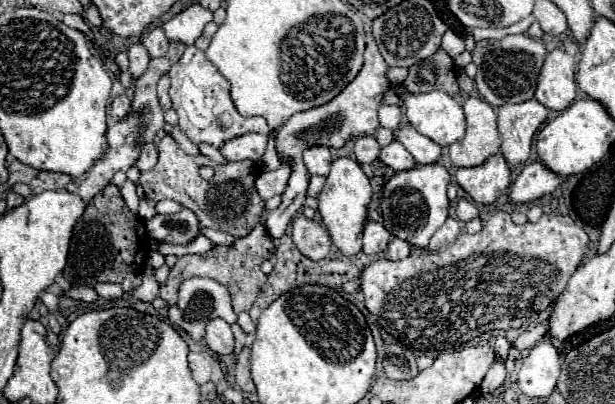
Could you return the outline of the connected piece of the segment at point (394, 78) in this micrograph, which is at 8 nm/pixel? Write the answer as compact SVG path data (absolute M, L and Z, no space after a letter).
M390 67L388 73L386 73L386 79L388 79L390 85L394 87L394 85L398 85L400 81L404 81L406 75L408 75L408 71L406 71L404 67Z

